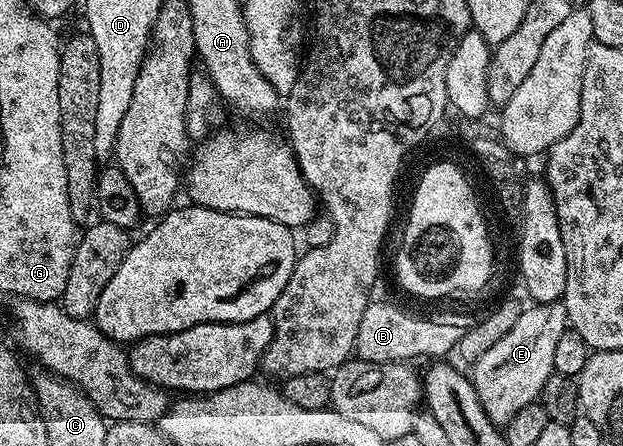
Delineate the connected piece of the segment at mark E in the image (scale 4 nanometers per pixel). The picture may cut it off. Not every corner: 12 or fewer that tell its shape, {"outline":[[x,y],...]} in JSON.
{"outline":[[534,304],[472,362],[501,427],[553,372],[564,304]]}

